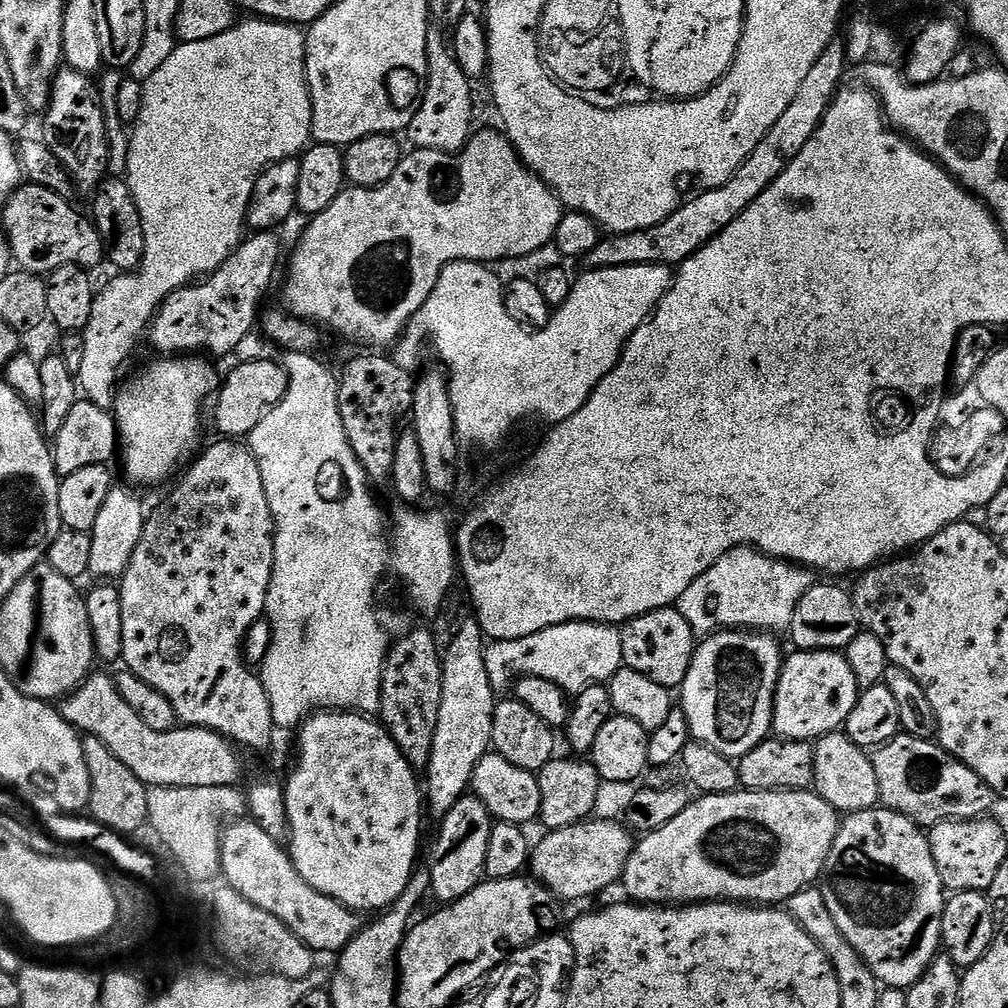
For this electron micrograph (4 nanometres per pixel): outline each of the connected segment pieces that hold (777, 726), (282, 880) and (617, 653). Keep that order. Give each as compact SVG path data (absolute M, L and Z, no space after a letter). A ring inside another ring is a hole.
M799 650L793 651L793 656L790 655L785 659L784 667L780 671L780 682L776 687L776 709L772 712L772 732L777 737L785 740L806 740L815 742L820 737L825 736L826 733L839 731L848 721L848 716L853 712L854 706L857 704L857 698L861 694L861 687L856 682L854 670L850 668L850 662L847 655L843 651L833 650L831 652L802 652Z
M240 818L229 823L223 829L220 841L222 876L223 879L228 879L225 880L227 887L233 888L238 894L242 894L254 906L261 907L262 910L276 915L294 935L297 935L315 953L334 952L334 954L340 954L361 933L361 917L342 902L314 890L314 886L310 886L306 882L306 878L302 878L302 874L298 874L291 855L285 849L283 852L280 848L283 848L281 841L270 838L270 834L266 834L266 830L262 830L262 826L251 819Z
M575 620L550 626L521 640L498 640L484 649L486 674L490 674L492 689L497 694L504 694L508 687L509 691L525 676L541 676L557 684L563 692L579 694L595 684L607 685L612 675L624 667L620 634L621 629L610 624Z

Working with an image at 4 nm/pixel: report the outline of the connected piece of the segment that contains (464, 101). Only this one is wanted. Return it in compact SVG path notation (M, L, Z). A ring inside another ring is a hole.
M429 49L427 92L418 114L414 116L414 122L406 130L413 147L434 149L452 155L463 151L474 130L472 86L473 81L465 74L453 51Z

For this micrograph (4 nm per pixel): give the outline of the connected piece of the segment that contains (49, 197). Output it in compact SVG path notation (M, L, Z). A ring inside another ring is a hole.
M31 182L25 183L13 194L2 210L2 232L8 237L12 258L19 271L47 277L67 264L77 264L82 269L93 270L100 263L105 263L104 239L95 223L87 215L84 217L72 202L67 196L59 196Z

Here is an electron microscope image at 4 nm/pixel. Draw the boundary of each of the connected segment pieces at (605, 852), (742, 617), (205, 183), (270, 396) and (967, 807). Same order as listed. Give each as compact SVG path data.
M589 818L583 824L557 828L547 833L541 844L537 843L532 849L530 872L552 895L561 902L567 900L584 900L587 896L596 896L607 890L611 884L621 883L624 871L628 869L628 861L634 851L633 833L623 823L615 824L612 820L596 820Z
M751 547L735 548L726 553L706 574L702 574L682 594L680 612L697 633L712 634L717 630L763 630L769 634L787 633L792 627L794 610L802 594L810 590L814 576L807 567L766 556Z
M248 18L248 21L237 23L235 28L226 34L218 34L214 38L206 38L206 42L177 43L173 47L170 58L162 62L158 70L149 80L143 81L144 108L138 117L132 132L132 145L128 148L128 173L126 179L134 198L138 202L138 210L142 214L142 226L146 230L146 254L144 261L135 274L117 275L117 280L109 282L105 288L99 289L90 322L82 333L86 342L86 350L82 362L78 365L78 384L83 395L99 408L111 409L116 403L118 381L121 379L119 368L132 356L136 343L145 339L150 325L160 310L165 298L174 294L179 288L186 288L197 278L207 278L218 271L232 253L240 247L246 236L248 222L248 206L256 193L256 184L265 171L281 160L299 157L309 147L312 140L312 92L308 89L308 41L305 33L295 24L282 24L267 18Z
M252 360L249 364L240 364L229 376L225 375L215 397L216 428L224 438L251 437L254 426L278 406L288 393L288 372L283 363L272 360Z
M901 734L871 753L878 774L880 804L918 825L931 826L944 820L978 820L989 815L994 801L992 787L974 770L941 748L939 743Z

